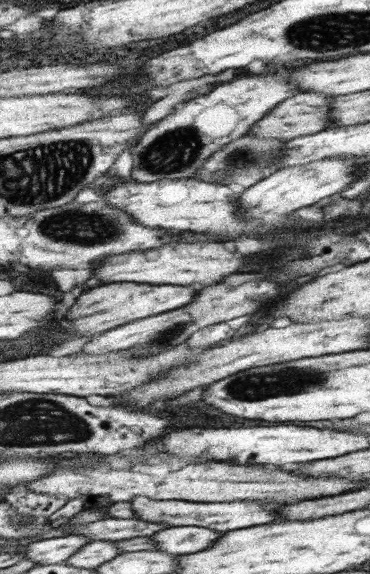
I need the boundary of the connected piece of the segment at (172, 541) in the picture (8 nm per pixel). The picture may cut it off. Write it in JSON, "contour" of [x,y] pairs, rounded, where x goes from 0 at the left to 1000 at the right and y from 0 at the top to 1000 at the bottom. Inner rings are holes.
{"contour":[[[459,916],[416,929],[422,956],[481,970],[541,963],[600,939],[605,929],[535,916]]]}

